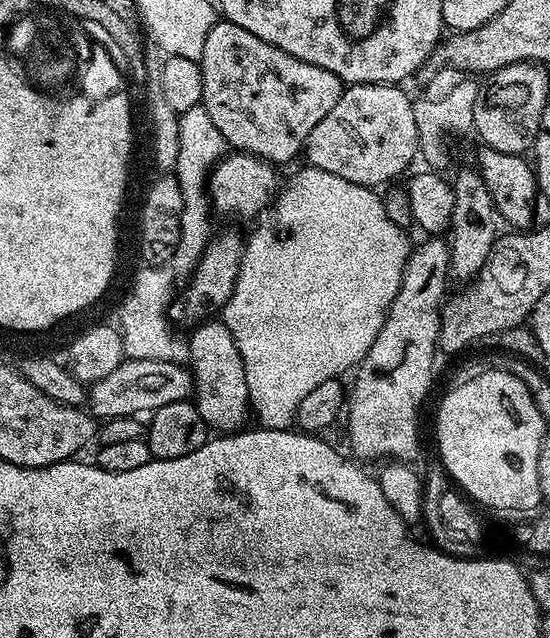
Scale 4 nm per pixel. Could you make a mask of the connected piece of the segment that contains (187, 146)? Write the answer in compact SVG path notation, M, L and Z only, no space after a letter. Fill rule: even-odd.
M204 105L191 107L191 111L180 114L179 123L179 157L175 176L179 191L183 195L183 215L179 219L179 243L171 251L171 259L161 266L144 264L136 273L127 297L119 311L118 326L124 341L126 358L159 359L163 362L186 364L191 357L188 340L177 337L171 329L167 311L175 299L178 287L192 276L198 261L204 255L214 236L215 228L209 222L211 202L207 192L209 174L222 157L226 156L227 146L219 127L211 123Z

